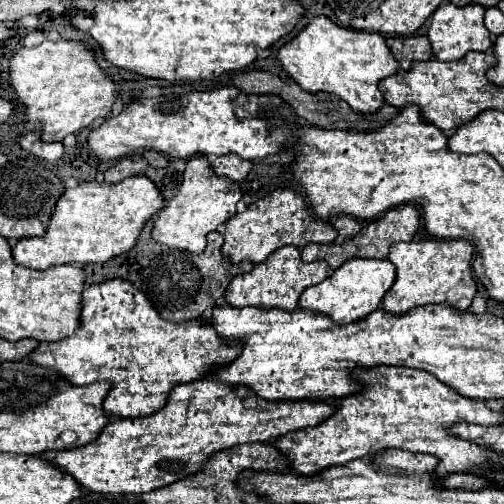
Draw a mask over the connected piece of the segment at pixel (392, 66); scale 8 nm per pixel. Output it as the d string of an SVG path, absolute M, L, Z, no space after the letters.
M314 16L298 36L278 48L276 58L300 88L336 94L346 100L354 112L376 112L384 104L378 82L398 70L398 62L390 54L384 36L338 26L326 16Z

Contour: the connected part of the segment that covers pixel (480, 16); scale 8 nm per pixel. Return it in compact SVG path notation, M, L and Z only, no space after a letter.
M444 2L430 18L428 40L432 44L432 54L436 60L458 60L470 50L488 50L492 46L492 36L484 26L484 8L478 4L456 6L452 2Z

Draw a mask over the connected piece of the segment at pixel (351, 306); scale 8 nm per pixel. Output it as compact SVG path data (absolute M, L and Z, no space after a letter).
M362 258L348 260L338 270L334 270L324 282L306 288L298 300L298 306L302 310L324 314L336 324L356 322L380 306L384 294L394 282L394 276L396 276L394 266L386 258L384 260L362 260Z

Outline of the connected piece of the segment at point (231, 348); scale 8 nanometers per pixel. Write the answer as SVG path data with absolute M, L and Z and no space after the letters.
M114 278L114 280L106 280L106 282L100 282L100 284L92 284L88 286L84 292L82 292L82 310L80 310L80 326L78 330L68 336L68 338L62 338L62 340L56 340L56 342L40 342L38 348L34 348L26 360L30 364L38 364L42 368L48 368L48 370L56 370L66 382L72 382L72 384L92 384L92 382L110 382L112 388L108 390L104 402L102 402L102 408L106 414L110 414L112 418L136 418L136 416L148 416L150 412L158 412L164 402L166 402L166 394L174 388L174 384L186 384L186 382L192 382L192 380L198 380L198 378L204 378L210 370L210 366L222 366L226 362L232 362L236 356L240 354L240 346L238 344L224 344L218 334L214 332L212 326L204 324L204 322L184 322L184 324L174 324L174 322L166 322L160 318L160 314L150 306L150 302L146 300L146 296L136 290L128 280L122 280L122 278Z

